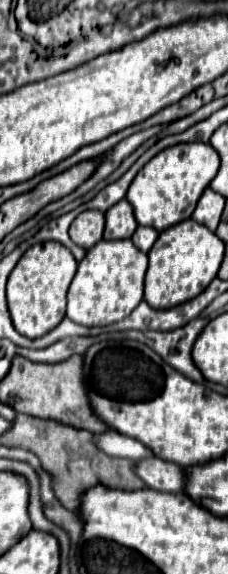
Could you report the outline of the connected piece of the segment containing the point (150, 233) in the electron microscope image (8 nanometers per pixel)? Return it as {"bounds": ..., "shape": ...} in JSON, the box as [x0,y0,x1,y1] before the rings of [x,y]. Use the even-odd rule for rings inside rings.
{"bounds":[131,227,159,253],"shape":[[[137,227],[137,231],[133,233],[131,241],[135,243],[135,247],[137,247],[137,249],[141,249],[143,253],[149,253],[149,251],[151,251],[151,247],[153,247],[153,243],[157,241],[157,237],[159,237],[159,233],[157,233],[155,229]]]}

